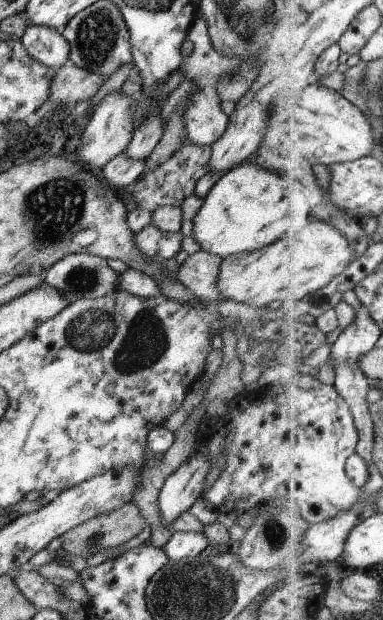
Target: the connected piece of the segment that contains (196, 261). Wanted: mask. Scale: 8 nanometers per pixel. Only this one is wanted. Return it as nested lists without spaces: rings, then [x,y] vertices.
[[[199,250],[188,255],[175,271],[175,278],[186,287],[192,297],[210,302],[223,300],[215,280],[222,258]]]

